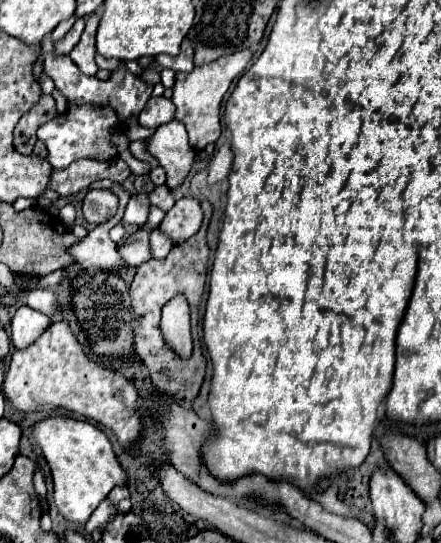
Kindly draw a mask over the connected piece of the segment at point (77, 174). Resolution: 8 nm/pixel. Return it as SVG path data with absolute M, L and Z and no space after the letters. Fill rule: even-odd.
M112 159L112 161L74 161L68 169L52 169L48 189L54 189L62 197L66 195L76 195L82 193L90 187L92 181L98 179L110 179L114 183L122 181L122 177L128 177L130 169L122 159Z

